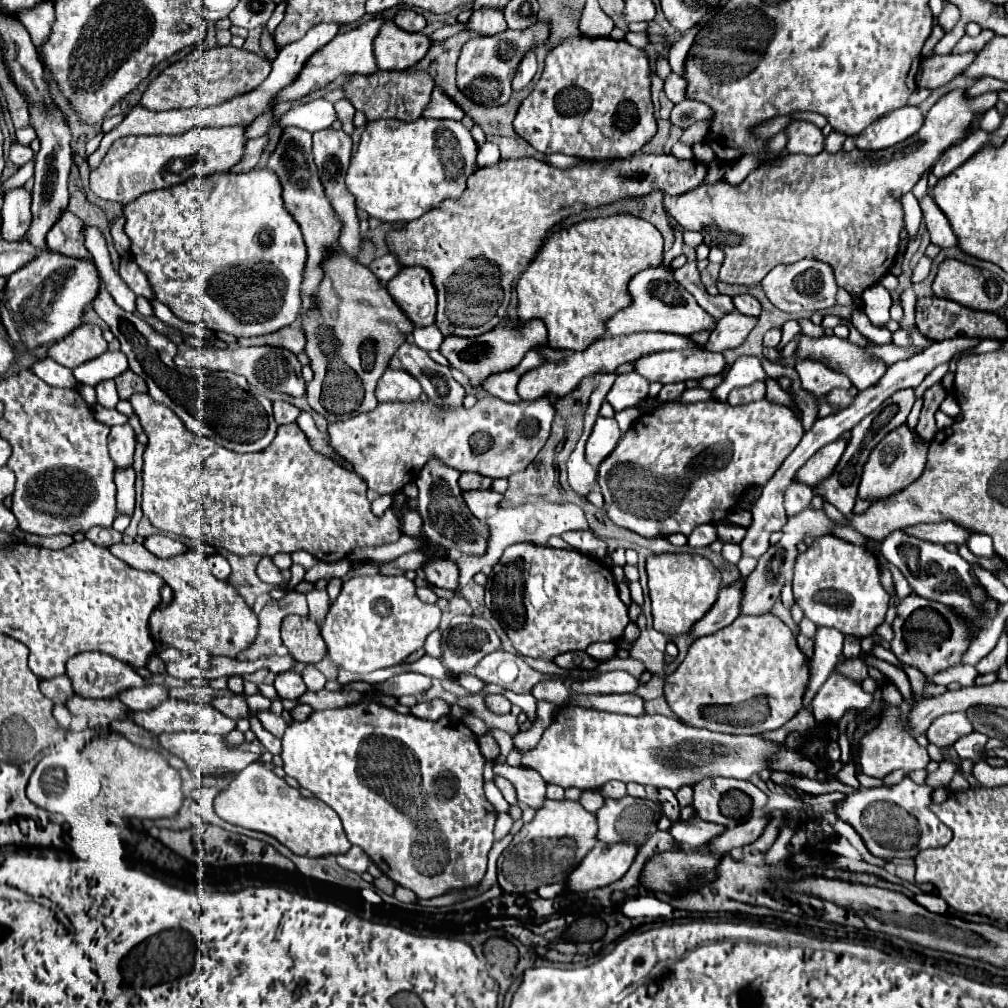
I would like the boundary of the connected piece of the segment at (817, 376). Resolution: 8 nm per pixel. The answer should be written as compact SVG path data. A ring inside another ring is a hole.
M801 361L795 365L795 369L799 373L801 387L813 397L823 397L823 393L827 393L827 389L833 389L833 387L851 389L853 385L847 375L835 373L833 369L827 369L825 365L815 361Z

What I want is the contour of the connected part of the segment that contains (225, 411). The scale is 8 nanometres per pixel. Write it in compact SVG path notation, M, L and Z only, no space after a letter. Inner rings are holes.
M103 281L99 285L97 297L91 301L91 307L119 339L121 351L129 359L129 369L147 381L149 395L173 409L187 429L209 437L217 445L223 445L235 453L263 451L275 439L277 423L273 419L271 401L261 393L255 393L241 375L229 371L177 369L173 363L175 343L149 327L141 317L135 317L133 313L127 313L115 305Z

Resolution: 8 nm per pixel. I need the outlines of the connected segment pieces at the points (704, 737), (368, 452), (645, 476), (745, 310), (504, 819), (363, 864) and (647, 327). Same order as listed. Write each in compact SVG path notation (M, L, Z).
M561 707L553 725L543 733L537 747L529 749L521 757L521 767L533 769L541 775L545 783L559 785L563 789L577 787L577 789L599 789L607 781L635 781L641 785L651 787L667 787L677 791L683 785L695 785L703 777L733 777L733 779L749 779L759 771L767 769L769 755L781 751L783 745L763 741L759 735L725 735L713 733L707 729L691 727L683 721L663 717L663 715L619 715L619 713L605 713L593 709L579 709L579 707Z
M493 395L477 399L473 407L441 407L435 405L433 401L387 401L379 403L375 411L355 415L345 421L335 421L329 425L329 441L331 447L345 457L347 461L353 463L353 471L361 475L367 483L369 489L377 491L379 495L395 495L403 489L403 485L411 483L417 479L419 471L423 465L431 459L441 461L443 465L457 469L459 473L479 473L487 477L509 477L511 473L523 471L535 455L541 451L545 445L549 431L551 431L551 421L555 417L555 407L549 397L541 397L535 401L519 401L519 403L505 403Z
M715 399L689 405L667 403L653 413L641 415L621 437L617 449L599 465L597 481L605 497L605 511L613 523L641 537L667 537L671 533L689 535L697 525L721 523L747 489L765 485L775 475L783 457L799 445L799 437L803 437L803 427L795 413L767 399L735 407Z
M737 295L737 297L733 297L733 305L735 305L735 309L741 315L751 315L751 317L757 317L759 309L761 309L759 301L755 297L751 297L751 295Z
M503 813L503 815L497 819L497 823L495 823L495 839L505 837L505 835L509 833L511 825L513 825L513 819L511 819L507 813Z
M351 847L347 853L343 855L337 855L337 863L343 867L343 869L349 869L353 873L365 873L367 867L371 865L371 859L367 857L367 853L361 849L361 847Z
M665 253L665 263L657 269L647 269L637 273L629 281L629 295L633 303L625 307L623 311L617 311L609 321L607 321L607 335L631 335L631 333L641 333L641 331L659 331L659 333L675 333L689 337L691 333L697 331L713 331L715 329L715 319L699 307L695 297L685 291L681 285L675 285L673 275L671 275L671 255Z

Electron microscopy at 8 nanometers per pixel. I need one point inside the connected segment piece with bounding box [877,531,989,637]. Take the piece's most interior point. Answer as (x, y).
(932, 572)

